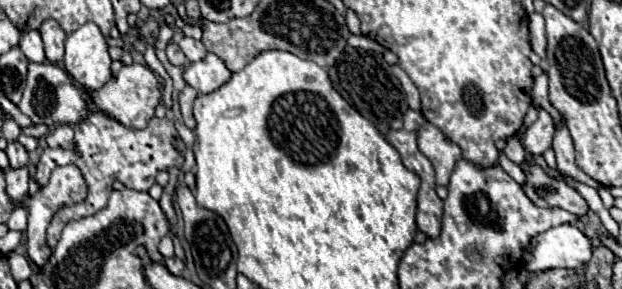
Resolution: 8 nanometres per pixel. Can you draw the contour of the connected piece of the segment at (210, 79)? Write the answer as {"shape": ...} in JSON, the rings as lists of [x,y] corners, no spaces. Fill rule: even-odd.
{"shape":[[[208,54],[204,60],[192,62],[184,72],[184,80],[200,94],[218,90],[224,82],[230,80],[230,76],[232,72],[216,54]]]}

